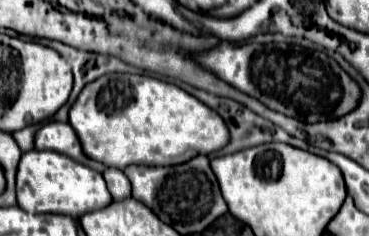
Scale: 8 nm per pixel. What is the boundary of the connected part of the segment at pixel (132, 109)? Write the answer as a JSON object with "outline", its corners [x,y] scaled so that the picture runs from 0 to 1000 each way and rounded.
{"outline":[[[301,309],[230,360],[187,470],[187,521],[241,674],[322,716],[360,691],[485,699],[621,597],[615,530],[577,462],[491,369],[398,318]]]}

